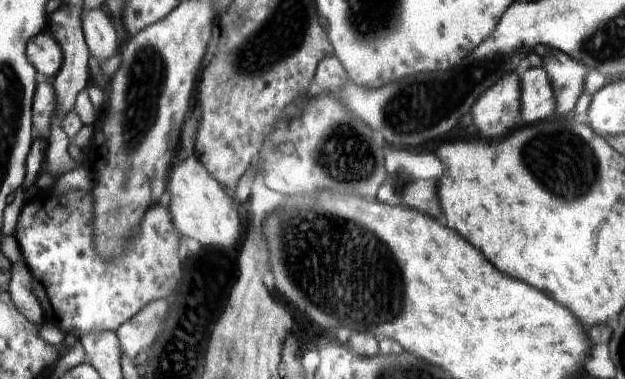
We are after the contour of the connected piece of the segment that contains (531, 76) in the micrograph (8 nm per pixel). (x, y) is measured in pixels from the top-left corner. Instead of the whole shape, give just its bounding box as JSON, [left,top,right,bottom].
[521,67,555,123]

